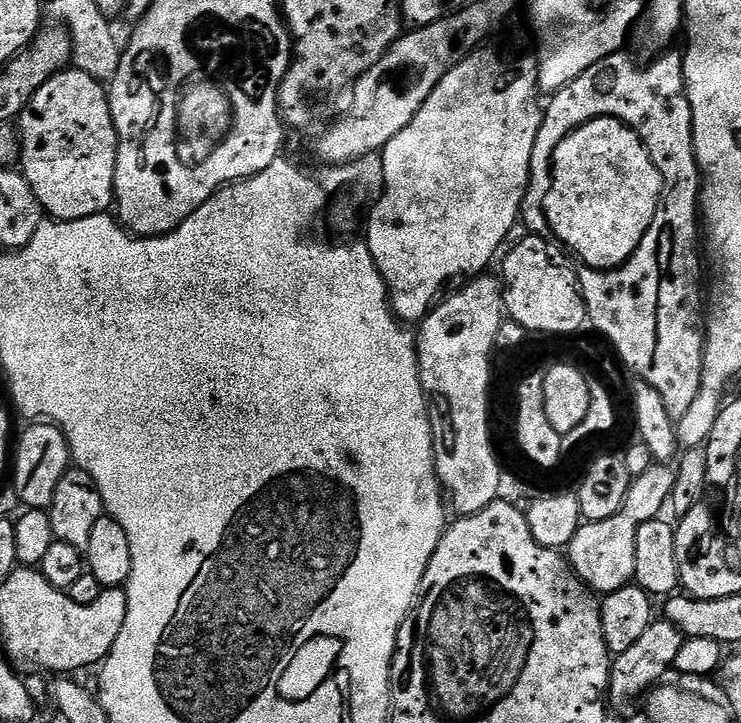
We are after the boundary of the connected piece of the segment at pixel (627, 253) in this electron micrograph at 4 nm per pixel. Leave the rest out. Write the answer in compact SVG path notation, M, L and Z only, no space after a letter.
M612 117L591 120L579 127L578 130L572 131L567 138L559 144L558 150L555 151L554 162L552 163L552 182L550 193L544 200L544 215L549 231L554 232L555 236L566 246L568 246L582 261L585 267L596 268L600 271L608 271L611 268L619 268L625 261L632 256L634 250L641 244L646 230L652 225L653 216L657 210L657 203L660 201L662 190L662 178L658 173L657 167L654 166L653 160L646 151L644 144L632 128Z

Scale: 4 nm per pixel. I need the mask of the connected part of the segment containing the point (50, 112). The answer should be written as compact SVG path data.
M65 70L50 78L18 117L22 138L20 168L30 190L53 220L77 220L107 213L114 204L116 173L116 127L108 105L108 92L101 81L79 70Z

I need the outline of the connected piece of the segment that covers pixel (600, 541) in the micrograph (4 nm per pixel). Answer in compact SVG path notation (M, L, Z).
M656 462L644 474L633 479L624 499L624 507L617 516L581 523L578 534L574 534L574 538L568 543L566 555L573 572L593 592L607 594L614 590L622 590L626 585L633 583L636 575L634 538L638 538L641 524L657 519L663 513L660 511L671 501L675 481L676 468L664 462Z

